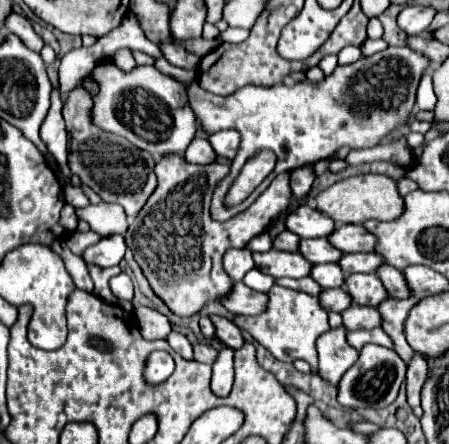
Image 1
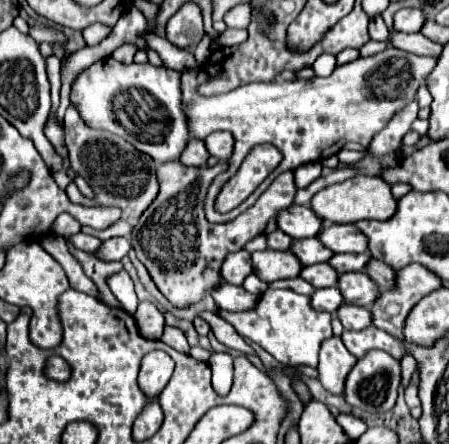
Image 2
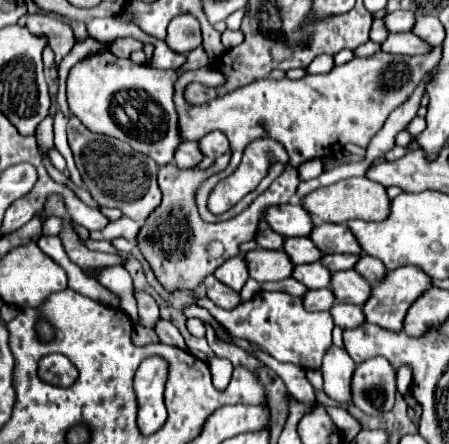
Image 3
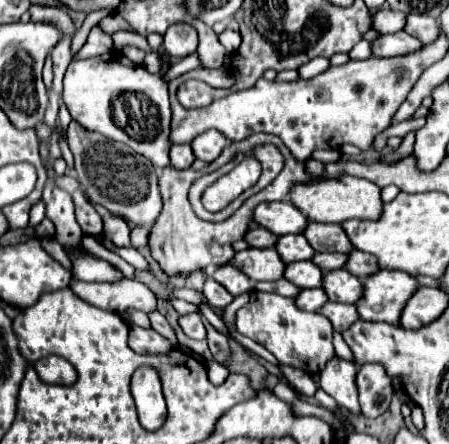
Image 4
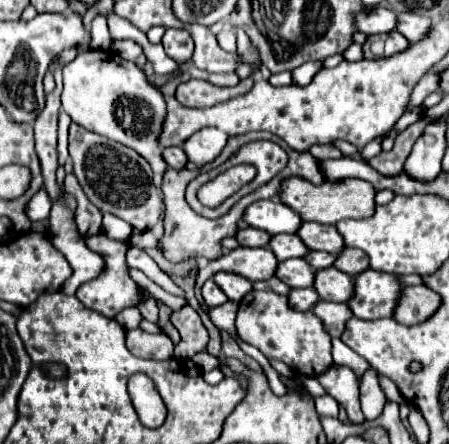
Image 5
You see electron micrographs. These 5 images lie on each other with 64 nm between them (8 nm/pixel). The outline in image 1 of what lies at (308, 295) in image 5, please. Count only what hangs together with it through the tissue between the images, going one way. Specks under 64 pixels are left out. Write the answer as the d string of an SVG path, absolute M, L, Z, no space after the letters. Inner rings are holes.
M332 288L320 294L320 304L324 304L324 308L332 312L344 312L352 304L352 296L344 288Z

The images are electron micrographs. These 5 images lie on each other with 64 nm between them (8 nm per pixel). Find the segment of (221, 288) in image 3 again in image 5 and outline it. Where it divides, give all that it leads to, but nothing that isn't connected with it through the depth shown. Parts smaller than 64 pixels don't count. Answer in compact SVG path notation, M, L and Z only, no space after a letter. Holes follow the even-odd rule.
M208 280L208 282L204 284L204 288L202 288L202 296L204 296L204 300L206 300L206 304L208 304L210 308L228 302L226 294L214 284L214 280Z

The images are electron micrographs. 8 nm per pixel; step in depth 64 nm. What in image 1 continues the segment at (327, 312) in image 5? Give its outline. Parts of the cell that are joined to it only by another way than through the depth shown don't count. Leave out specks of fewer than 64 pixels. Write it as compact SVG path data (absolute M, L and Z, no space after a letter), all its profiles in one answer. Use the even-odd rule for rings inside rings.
M352 304L352 308L342 312L344 326L348 330L358 330L358 328L376 328L382 326L382 316L374 306L358 306Z

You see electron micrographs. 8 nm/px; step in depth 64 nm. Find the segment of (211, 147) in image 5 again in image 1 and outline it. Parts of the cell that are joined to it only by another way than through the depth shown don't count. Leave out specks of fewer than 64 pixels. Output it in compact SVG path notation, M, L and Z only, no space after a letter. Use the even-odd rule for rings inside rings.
M236 130L216 132L208 140L210 140L212 148L216 150L216 154L222 156L222 158L228 158L228 160L232 160L236 156L238 146L240 146L240 134Z

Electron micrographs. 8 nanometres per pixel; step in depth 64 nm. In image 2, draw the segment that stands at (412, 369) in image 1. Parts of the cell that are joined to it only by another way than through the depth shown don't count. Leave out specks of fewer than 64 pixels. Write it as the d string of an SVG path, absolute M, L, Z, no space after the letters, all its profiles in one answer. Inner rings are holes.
M416 368L414 374L412 374L412 378L410 378L410 384L408 384L408 388L406 388L406 404L408 404L410 408L420 406L420 398L418 398L418 376L420 376L420 370Z

